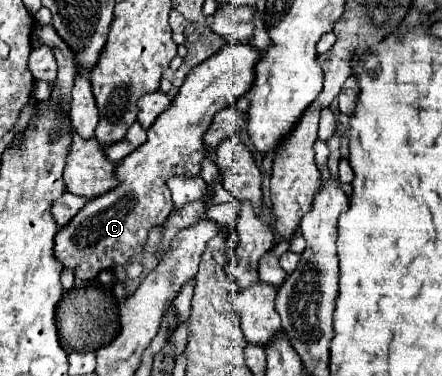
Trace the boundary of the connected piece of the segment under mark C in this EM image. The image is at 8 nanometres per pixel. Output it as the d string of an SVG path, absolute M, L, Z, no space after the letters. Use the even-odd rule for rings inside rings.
M227 44L221 52L187 74L169 110L149 128L147 142L117 164L115 176L119 186L109 194L89 200L73 222L59 230L55 238L55 256L65 268L75 272L75 280L85 282L97 278L101 270L127 264L131 256L143 250L149 230L163 226L175 208L169 188L165 186L167 178L173 174L199 176L201 160L205 158L203 134L219 110L231 106L249 90L259 58L261 52L249 44Z

